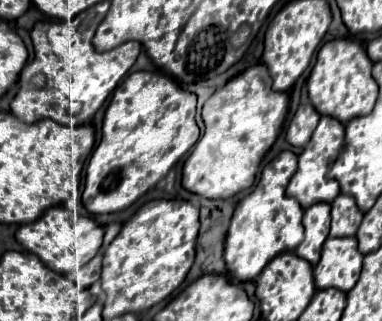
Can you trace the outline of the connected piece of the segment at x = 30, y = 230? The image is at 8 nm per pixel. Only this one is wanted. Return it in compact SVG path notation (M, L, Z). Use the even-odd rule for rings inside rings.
M50 207L38 221L26 223L16 231L16 241L38 255L46 267L56 273L70 273L84 267L102 247L104 227L86 215L78 215L66 207Z

